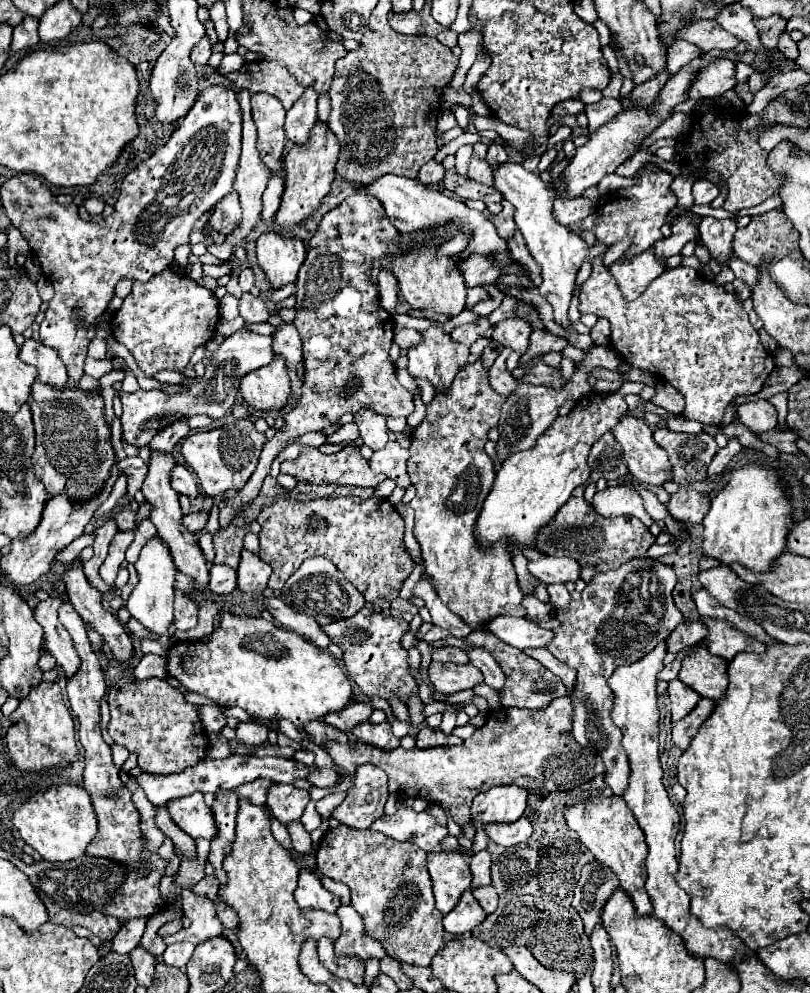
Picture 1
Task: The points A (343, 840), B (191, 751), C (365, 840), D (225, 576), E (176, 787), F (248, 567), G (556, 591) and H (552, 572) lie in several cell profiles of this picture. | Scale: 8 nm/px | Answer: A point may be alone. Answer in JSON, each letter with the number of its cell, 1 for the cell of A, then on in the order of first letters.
{"A":1,"B":2,"C":1,"D":3,"E":4,"F":5,"G":6,"H":7}

